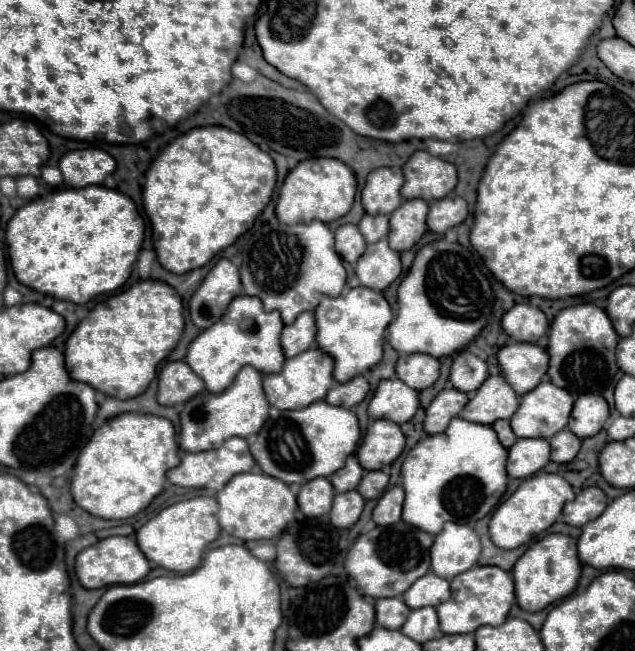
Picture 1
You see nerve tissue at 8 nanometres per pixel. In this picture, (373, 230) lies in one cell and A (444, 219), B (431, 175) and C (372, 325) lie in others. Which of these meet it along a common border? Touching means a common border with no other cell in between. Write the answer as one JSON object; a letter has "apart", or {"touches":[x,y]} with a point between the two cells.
{"A":"apart","B":"apart","C":"apart"}

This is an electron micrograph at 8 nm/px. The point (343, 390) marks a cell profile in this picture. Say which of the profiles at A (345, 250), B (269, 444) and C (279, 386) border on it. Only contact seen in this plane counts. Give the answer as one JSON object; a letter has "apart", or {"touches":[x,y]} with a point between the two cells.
{"A":"apart","B":{"touches":[337,405]},"C":{"touches":[328,391]}}

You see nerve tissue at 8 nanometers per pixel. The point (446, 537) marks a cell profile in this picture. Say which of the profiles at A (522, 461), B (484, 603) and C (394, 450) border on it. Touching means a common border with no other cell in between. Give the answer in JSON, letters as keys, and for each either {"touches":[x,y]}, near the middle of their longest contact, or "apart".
{"A":"apart","B":{"touches":[463,571]},"C":"apart"}

